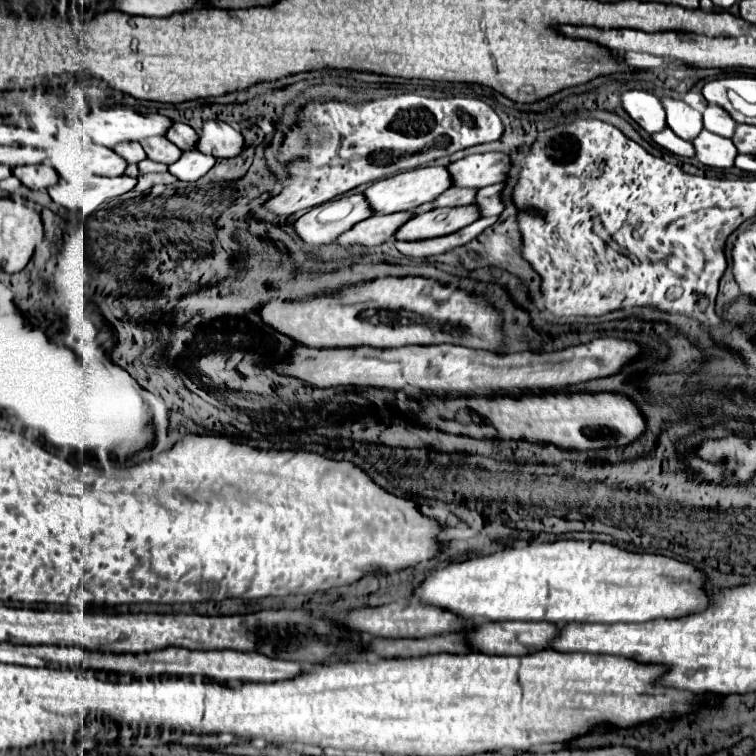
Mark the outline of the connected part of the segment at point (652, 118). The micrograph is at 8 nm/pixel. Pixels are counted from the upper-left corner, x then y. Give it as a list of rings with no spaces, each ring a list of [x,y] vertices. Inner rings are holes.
[[[626,91],[622,93],[622,105],[628,115],[648,133],[658,133],[668,127],[666,111],[662,111],[662,103],[658,97],[646,91]]]

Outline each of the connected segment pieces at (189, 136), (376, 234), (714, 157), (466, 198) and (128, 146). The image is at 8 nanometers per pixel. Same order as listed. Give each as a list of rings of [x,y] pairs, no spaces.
[[[174,123],[174,125],[168,129],[166,137],[168,137],[178,149],[182,149],[182,151],[194,147],[194,143],[198,141],[198,133],[196,133],[190,125],[184,125],[184,123]]]
[[[412,211],[390,213],[390,215],[372,215],[370,219],[364,219],[358,225],[354,225],[352,229],[348,229],[346,233],[342,233],[336,241],[342,245],[358,243],[358,245],[376,247],[376,245],[382,245],[384,241],[394,239],[398,227],[402,227],[402,223],[406,223],[410,217],[414,217]]]
[[[706,129],[692,143],[696,147],[696,159],[708,167],[728,169],[734,165],[734,159],[738,155],[732,139],[714,135]]]
[[[450,187],[448,191],[444,191],[434,203],[426,205],[426,209],[434,209],[434,207],[460,207],[460,205],[470,205],[476,199],[478,189],[466,189],[466,187]]]
[[[120,143],[120,145],[116,145],[114,147],[114,151],[122,157],[122,159],[126,159],[126,163],[140,163],[142,159],[146,159],[146,155],[144,155],[144,149],[140,147],[140,143]]]

